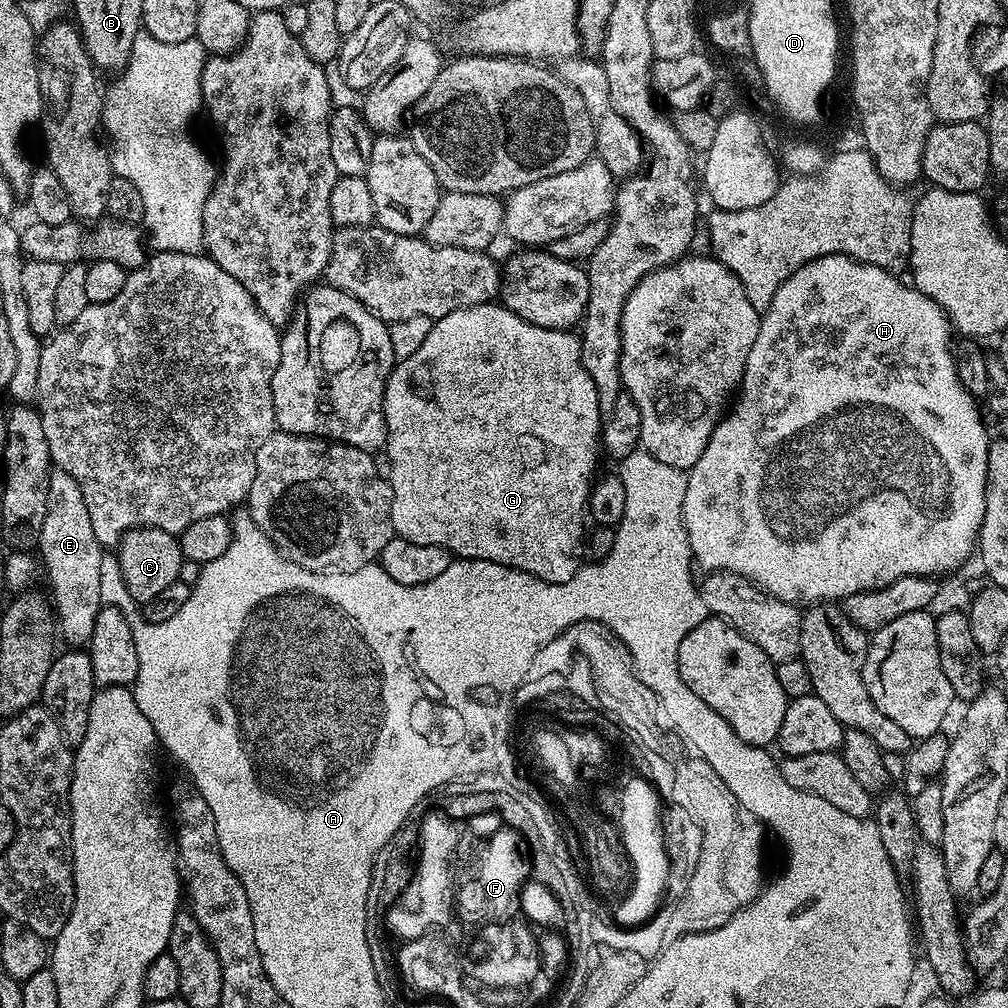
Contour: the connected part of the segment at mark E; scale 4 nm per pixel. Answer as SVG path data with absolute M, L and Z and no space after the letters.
M53 467L50 474L50 494L46 506L46 522L42 522L42 534L38 553L48 567L48 580L52 583L50 599L54 605L59 635L68 646L84 646L94 634L94 618L102 607L100 579L102 578L102 554L105 549L94 538L94 526L90 526L90 514L82 498L82 490L70 474Z

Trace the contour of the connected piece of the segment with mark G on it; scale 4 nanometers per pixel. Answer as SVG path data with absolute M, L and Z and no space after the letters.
M485 302L439 317L433 323L430 334L426 334L426 342L422 342L410 358L397 363L386 382L384 421L388 427L386 450L392 463L392 530L399 539L426 546L442 546L456 558L485 560L507 568L517 568L551 584L565 584L574 578L585 559L583 556L586 556L584 520L588 491L597 475L596 448L598 452L598 441L602 436L602 409L594 382L580 361L581 337L572 334L563 328L534 326L518 318L518 314L504 307L503 303Z

